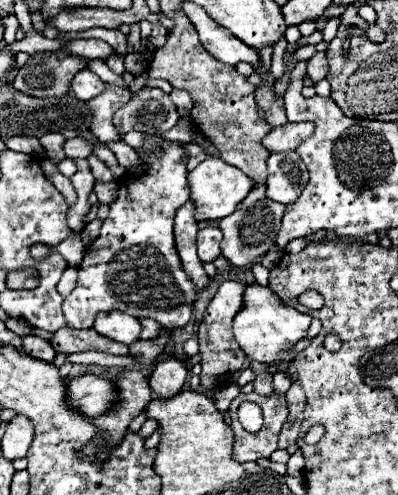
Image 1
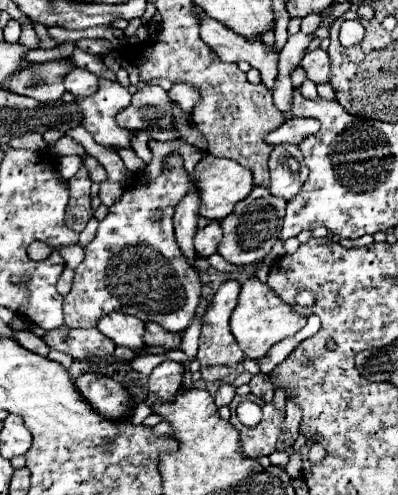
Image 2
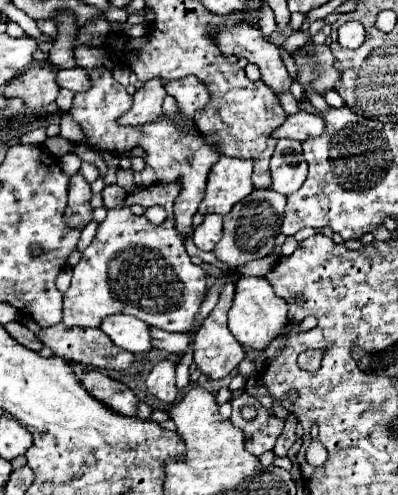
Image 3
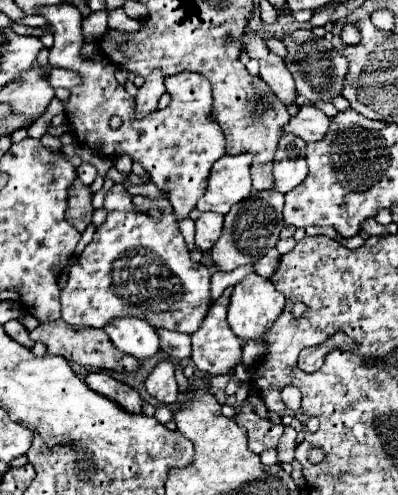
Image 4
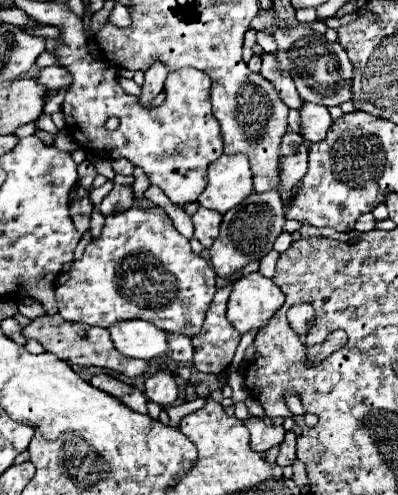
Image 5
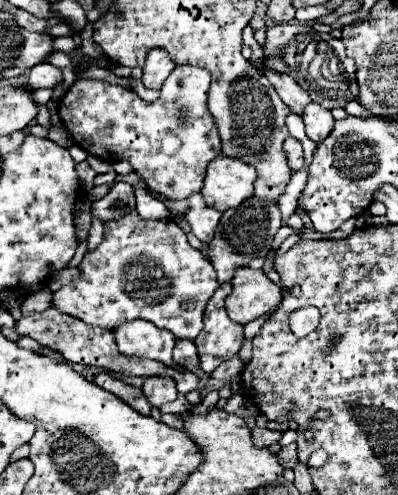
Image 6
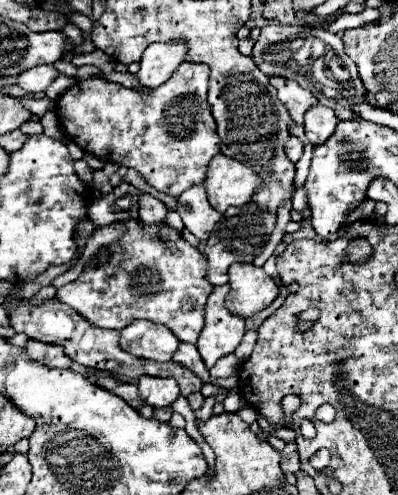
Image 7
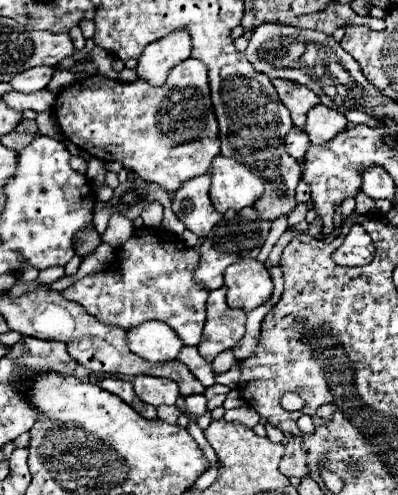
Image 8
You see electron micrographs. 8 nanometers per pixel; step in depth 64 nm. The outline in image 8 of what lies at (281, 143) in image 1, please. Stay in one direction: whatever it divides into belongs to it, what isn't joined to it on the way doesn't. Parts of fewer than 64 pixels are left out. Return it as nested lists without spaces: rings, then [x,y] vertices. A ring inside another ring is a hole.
[[[318,104],[308,112],[308,122],[304,130],[308,132],[312,144],[326,144],[332,138],[336,138],[340,132],[344,132],[346,126],[348,126],[348,120],[342,112],[334,112],[332,108]]]

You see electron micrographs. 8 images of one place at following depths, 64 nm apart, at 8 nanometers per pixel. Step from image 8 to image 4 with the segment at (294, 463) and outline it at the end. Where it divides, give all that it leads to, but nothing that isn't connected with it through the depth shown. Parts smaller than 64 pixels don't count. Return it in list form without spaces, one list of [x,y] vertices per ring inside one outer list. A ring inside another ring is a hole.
[[[286,428],[280,444],[276,446],[278,450],[278,462],[292,462],[294,460],[294,448],[296,448],[296,430],[294,428]]]

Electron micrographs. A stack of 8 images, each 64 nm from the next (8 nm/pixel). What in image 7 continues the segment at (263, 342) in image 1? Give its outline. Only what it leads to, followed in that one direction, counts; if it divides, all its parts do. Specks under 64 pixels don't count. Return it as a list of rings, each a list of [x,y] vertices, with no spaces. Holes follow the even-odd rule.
[[[252,262],[232,264],[228,270],[228,284],[230,292],[226,296],[226,308],[242,318],[258,314],[278,296],[274,280]]]

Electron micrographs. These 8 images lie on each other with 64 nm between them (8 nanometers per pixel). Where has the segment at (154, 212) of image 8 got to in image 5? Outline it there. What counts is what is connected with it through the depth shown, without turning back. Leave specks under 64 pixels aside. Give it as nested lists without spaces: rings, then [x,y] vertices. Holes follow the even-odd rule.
[[[136,168],[134,170],[134,184],[132,184],[132,188],[134,188],[134,196],[136,196],[136,202],[140,204],[140,208],[142,210],[150,210],[152,206],[150,206],[150,202],[146,200],[146,196],[144,196],[144,192],[146,192],[146,188],[150,186],[150,182],[148,182],[148,176],[140,170],[140,168]]]

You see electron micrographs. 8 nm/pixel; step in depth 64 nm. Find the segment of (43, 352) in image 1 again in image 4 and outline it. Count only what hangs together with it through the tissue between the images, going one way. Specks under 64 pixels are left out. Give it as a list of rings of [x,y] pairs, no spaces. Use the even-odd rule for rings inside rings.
[[[18,320],[6,322],[6,324],[4,324],[4,330],[6,330],[8,336],[10,336],[12,340],[16,340],[18,344],[22,344],[22,346],[26,346],[26,348],[32,348],[32,346],[34,346],[34,342],[32,342],[30,336],[28,336],[28,330],[26,330]]]

